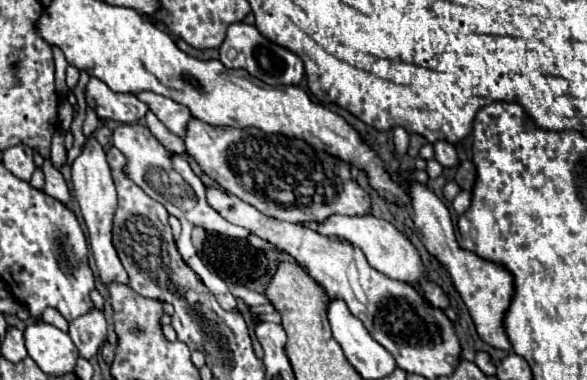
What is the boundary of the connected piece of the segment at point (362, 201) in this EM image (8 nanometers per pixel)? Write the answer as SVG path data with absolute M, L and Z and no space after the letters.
M192 119L188 123L186 131L186 149L188 155L198 161L202 171L212 177L220 187L224 187L226 193L240 197L242 201L250 203L258 211L262 211L268 217L288 221L288 223L304 223L304 221L324 221L334 213L340 215L364 215L370 211L370 197L368 193L352 179L350 167L326 153L320 153L312 149L306 141L300 139L288 139L284 135L272 135L248 127L248 129L236 129L236 127L214 127L200 119Z

